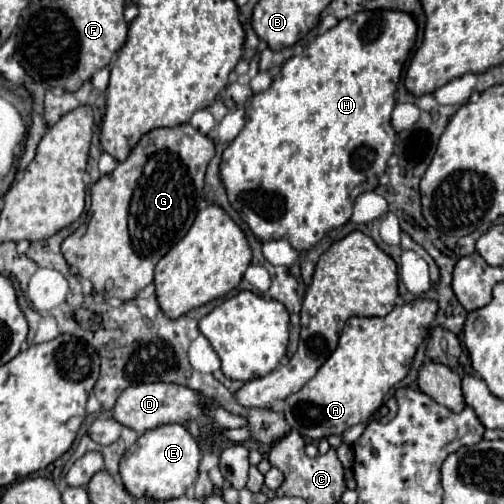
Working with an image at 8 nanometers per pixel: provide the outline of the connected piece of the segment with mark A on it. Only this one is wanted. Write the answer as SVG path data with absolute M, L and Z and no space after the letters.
M416 298L414 302L396 306L384 318L352 316L340 334L336 350L318 368L316 376L300 392L284 400L284 416L290 428L306 438L320 440L332 434L340 436L354 424L370 420L382 406L386 392L408 374L436 310L436 302Z

